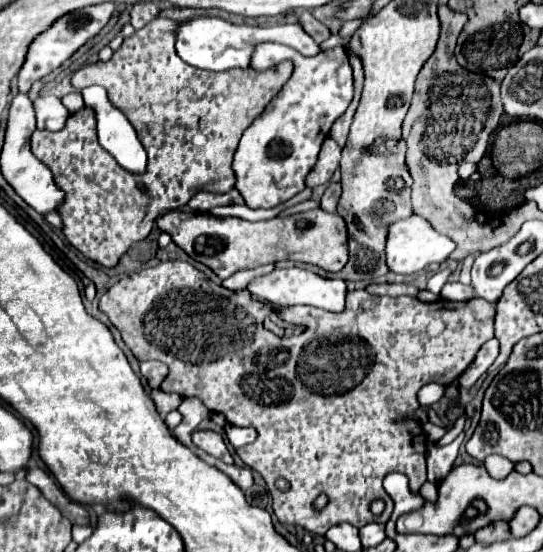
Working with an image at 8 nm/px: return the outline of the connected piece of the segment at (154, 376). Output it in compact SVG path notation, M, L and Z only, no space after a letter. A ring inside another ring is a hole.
M145 361L145 363L141 363L141 375L149 381L149 385L153 389L159 389L163 379L167 377L167 367L159 361Z

